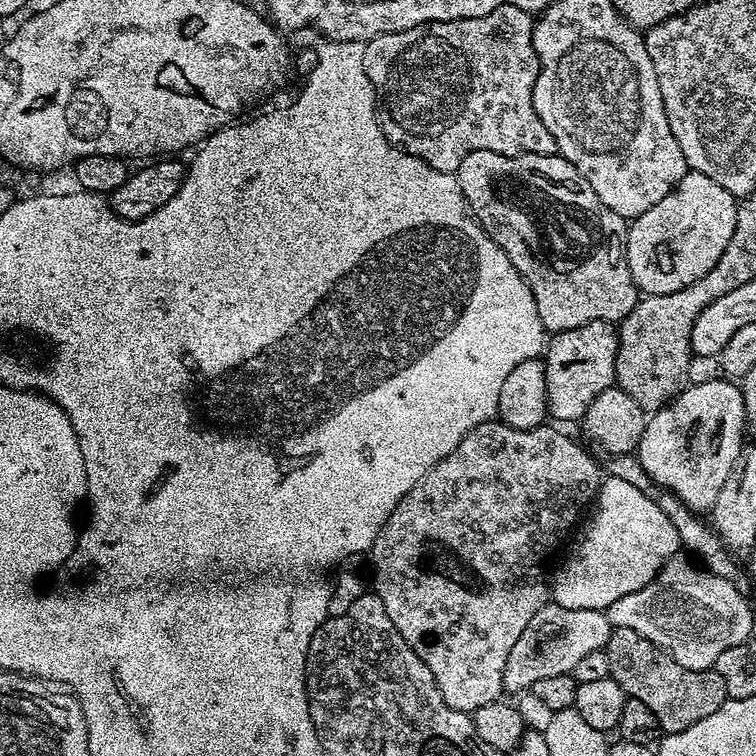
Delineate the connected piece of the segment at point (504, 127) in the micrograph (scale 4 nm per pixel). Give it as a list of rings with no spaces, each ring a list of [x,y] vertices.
[[[498,6],[498,10],[490,10],[482,18],[462,18],[461,20],[435,20],[433,24],[420,24],[410,30],[391,32],[385,36],[376,36],[363,45],[364,73],[376,88],[376,95],[382,101],[380,127],[384,129],[386,138],[397,148],[403,148],[411,156],[425,160],[430,167],[439,172],[459,173],[462,158],[466,154],[474,154],[474,150],[494,150],[494,154],[507,156],[539,156],[557,155],[554,134],[543,125],[542,118],[535,112],[534,90],[535,80],[540,72],[540,56],[535,52],[532,32],[534,25],[533,13],[522,10],[518,6]]]

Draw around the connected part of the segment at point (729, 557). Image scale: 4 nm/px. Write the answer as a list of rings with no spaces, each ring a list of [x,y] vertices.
[[[635,455],[613,456],[607,461],[606,472],[608,476],[614,478],[622,478],[622,482],[630,482],[630,486],[638,486],[638,490],[645,492],[649,498],[657,504],[662,510],[662,514],[666,514],[666,518],[670,518],[670,522],[674,522],[674,530],[678,530],[678,538],[681,545],[685,549],[689,548],[693,552],[691,555],[708,571],[712,572],[718,578],[726,578],[742,593],[751,593],[752,584],[748,581],[748,576],[739,568],[737,557],[733,556],[720,540],[720,535],[716,533],[715,528],[703,515],[691,512],[685,504],[675,496],[673,492],[667,492],[664,488],[653,483],[651,477],[648,476],[646,470],[640,465],[639,459]]]

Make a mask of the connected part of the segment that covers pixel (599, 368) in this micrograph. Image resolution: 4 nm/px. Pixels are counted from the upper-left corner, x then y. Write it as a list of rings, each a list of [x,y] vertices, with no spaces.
[[[611,320],[586,322],[586,326],[565,328],[547,341],[543,353],[546,370],[548,414],[553,421],[583,421],[584,415],[607,388],[616,384],[616,355],[618,354],[618,328]]]

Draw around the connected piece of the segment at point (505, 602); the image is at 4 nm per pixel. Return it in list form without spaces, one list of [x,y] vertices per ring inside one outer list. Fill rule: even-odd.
[[[493,418],[485,424],[479,424],[462,442],[458,442],[455,450],[445,460],[438,462],[426,475],[405,494],[402,502],[386,518],[386,526],[378,534],[376,541],[372,543],[370,557],[372,556],[372,584],[375,594],[382,598],[382,606],[386,606],[386,614],[390,614],[390,622],[402,634],[402,638],[422,658],[422,662],[434,674],[434,682],[446,702],[459,712],[469,714],[477,712],[482,706],[490,706],[501,699],[504,692],[504,671],[506,670],[506,658],[510,658],[510,649],[514,642],[518,642],[522,630],[530,626],[530,618],[538,614],[550,603],[550,568],[548,572],[548,559],[552,551],[564,540],[564,535],[576,524],[580,511],[596,499],[602,483],[602,468],[596,465],[596,460],[590,453],[579,448],[570,437],[556,428],[541,426],[534,430],[518,430],[509,424]]]

